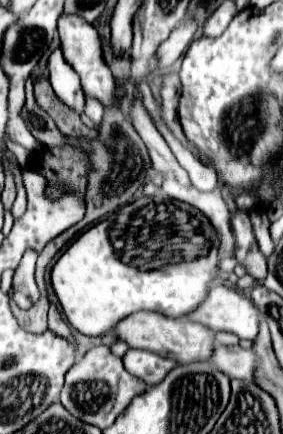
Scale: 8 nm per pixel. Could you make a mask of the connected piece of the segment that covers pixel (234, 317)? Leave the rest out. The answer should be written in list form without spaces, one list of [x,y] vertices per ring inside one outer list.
[[[218,285],[212,287],[212,291],[208,293],[208,301],[204,301],[192,315],[188,315],[188,319],[198,321],[202,325],[206,325],[212,331],[228,331],[238,335],[240,339],[256,339],[258,337],[258,309],[252,303],[252,299],[248,295],[244,295],[242,291]]]

